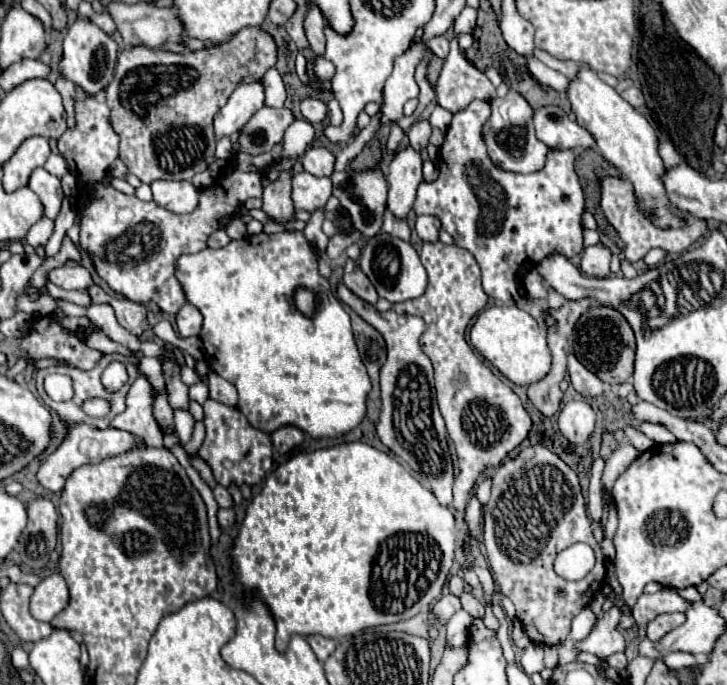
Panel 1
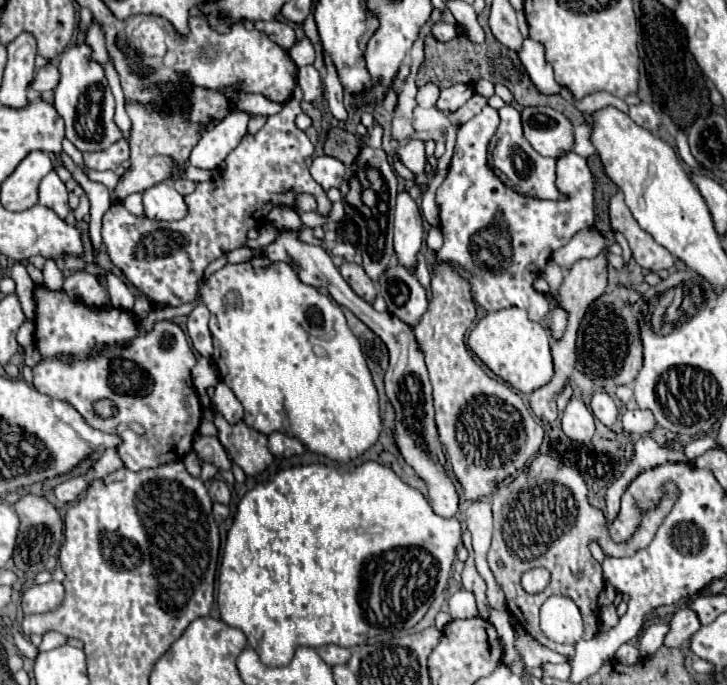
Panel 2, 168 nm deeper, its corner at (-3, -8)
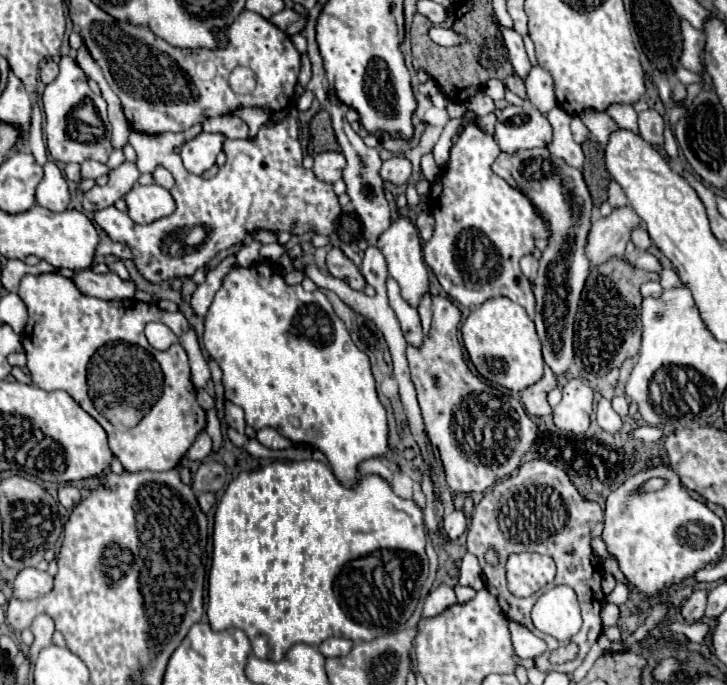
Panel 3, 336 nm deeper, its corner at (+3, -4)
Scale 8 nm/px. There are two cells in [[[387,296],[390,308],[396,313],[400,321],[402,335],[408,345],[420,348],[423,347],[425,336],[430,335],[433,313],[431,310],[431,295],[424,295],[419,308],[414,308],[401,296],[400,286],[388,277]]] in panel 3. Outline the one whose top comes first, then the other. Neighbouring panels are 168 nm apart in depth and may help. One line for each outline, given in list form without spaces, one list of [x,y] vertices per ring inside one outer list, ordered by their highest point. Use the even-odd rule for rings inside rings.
[[[388,277],[387,296],[390,308],[396,313],[397,320],[400,321],[402,335],[406,339],[406,343],[415,348],[423,347],[425,335],[418,310],[404,300],[404,297],[401,296],[400,286],[392,277]]]
[[[424,295],[424,298],[421,300],[417,310],[420,315],[423,334],[429,336],[433,317],[431,310],[431,295]]]

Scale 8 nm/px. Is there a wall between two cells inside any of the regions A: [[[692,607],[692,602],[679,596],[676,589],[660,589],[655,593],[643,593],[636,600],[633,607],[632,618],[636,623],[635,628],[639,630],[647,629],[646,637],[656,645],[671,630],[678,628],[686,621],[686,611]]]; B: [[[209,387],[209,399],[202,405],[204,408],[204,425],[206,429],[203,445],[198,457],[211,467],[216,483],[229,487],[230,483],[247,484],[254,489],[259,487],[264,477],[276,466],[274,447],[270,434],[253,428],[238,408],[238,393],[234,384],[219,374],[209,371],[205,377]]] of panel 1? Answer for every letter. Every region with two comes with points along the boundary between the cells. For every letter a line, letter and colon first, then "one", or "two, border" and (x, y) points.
A: two, border (685, 613), (682, 611), (659, 613), (646, 628)
B: two, border (209, 399), (222, 403), (235, 407)

